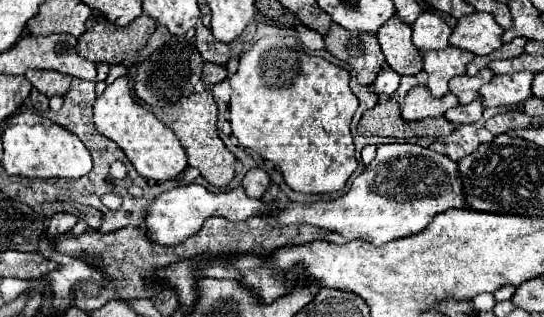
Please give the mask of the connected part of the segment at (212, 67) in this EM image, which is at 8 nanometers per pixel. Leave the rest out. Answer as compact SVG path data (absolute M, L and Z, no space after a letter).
M205 62L205 68L203 68L203 76L201 76L201 80L205 82L205 84L219 84L219 82L223 82L227 78L227 70L225 70L225 66L217 66L217 64L209 64L209 62Z

